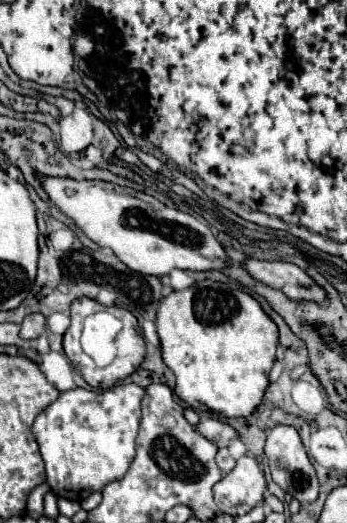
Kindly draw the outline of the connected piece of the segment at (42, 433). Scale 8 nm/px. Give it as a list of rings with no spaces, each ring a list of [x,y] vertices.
[[[135,383],[115,385],[99,393],[77,387],[61,393],[57,401],[37,415],[33,435],[45,461],[47,483],[57,497],[83,501],[91,493],[103,491],[111,481],[125,477],[135,459],[135,437],[141,419],[139,403],[143,393],[145,389]]]

